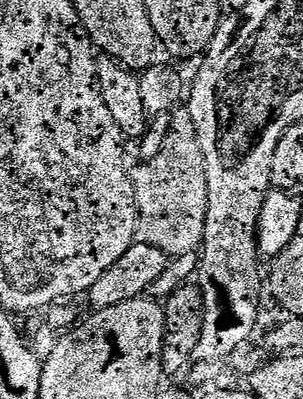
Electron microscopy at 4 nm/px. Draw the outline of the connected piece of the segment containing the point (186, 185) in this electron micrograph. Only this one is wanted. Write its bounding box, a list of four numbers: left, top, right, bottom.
[130,109,208,257]

